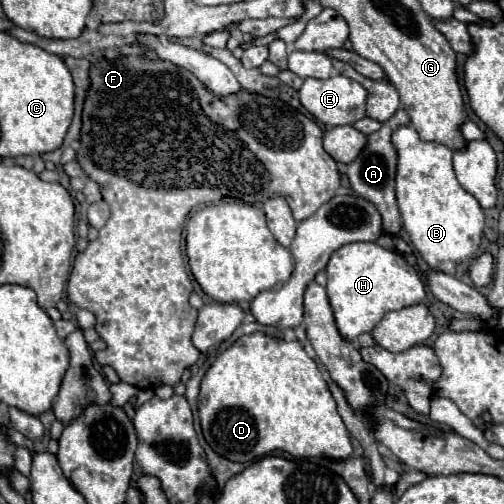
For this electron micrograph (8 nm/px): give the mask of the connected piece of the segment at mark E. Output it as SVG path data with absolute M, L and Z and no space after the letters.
M336 75L330 79L304 79L304 85L300 87L300 101L302 105L324 125L352 125L358 119L366 117L366 89L344 75Z

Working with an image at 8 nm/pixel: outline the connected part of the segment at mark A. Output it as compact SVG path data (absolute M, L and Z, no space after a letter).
M398 109L392 119L382 123L380 131L368 135L366 147L360 151L360 155L346 169L346 177L350 181L350 187L352 187L354 195L376 205L376 209L382 215L382 229L388 235L398 235L400 229L402 229L402 221L400 221L400 213L398 213L398 205L396 205L396 187L394 187L398 155L396 155L396 149L394 149L390 137L398 127L404 127L404 125L410 125L410 119L408 119L404 109Z

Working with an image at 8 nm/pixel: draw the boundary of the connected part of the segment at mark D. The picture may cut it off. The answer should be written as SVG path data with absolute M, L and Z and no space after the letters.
M252 333L252 335L244 335L240 337L232 347L228 347L226 351L222 351L216 361L212 363L212 367L206 371L204 375L204 381L202 381L202 387L200 387L200 407L198 407L198 413L200 413L200 425L202 425L202 435L206 439L206 443L224 459L228 461L238 461L238 463L252 463L252 461L258 461L262 459L264 455L272 453L272 451L286 451L290 453L292 457L332 457L336 461L344 461L352 455L352 445L350 445L350 433L346 429L346 425L342 423L342 417L338 415L336 411L336 401L332 399L330 395L330 389L328 389L328 383L326 383L326 377L322 373L322 369L316 365L314 359L310 359L306 355L306 351L302 349L302 345L298 341L284 341L284 339L274 339L274 337L268 337L264 333Z

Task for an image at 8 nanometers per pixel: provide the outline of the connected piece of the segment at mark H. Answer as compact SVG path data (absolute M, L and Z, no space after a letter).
M348 243L348 245L340 247L338 251L332 253L328 267L326 267L326 273L328 273L328 285L326 285L328 301L330 301L332 311L334 311L336 327L346 341L354 341L358 335L370 333L374 329L374 325L382 319L384 313L416 305L420 301L424 301L424 297L426 297L426 287L424 287L422 279L404 261L404 257L396 251L388 251L388 249L380 247L376 243Z

